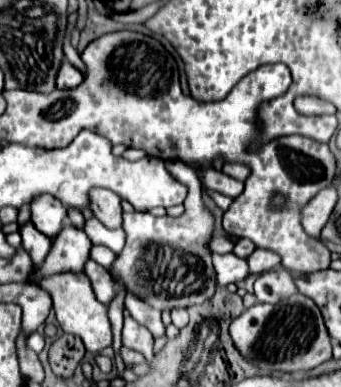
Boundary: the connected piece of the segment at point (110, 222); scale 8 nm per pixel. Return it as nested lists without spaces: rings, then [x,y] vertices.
[[[93,189],[91,211],[109,229],[121,229],[123,209],[121,209],[121,197],[117,193],[109,189]]]

